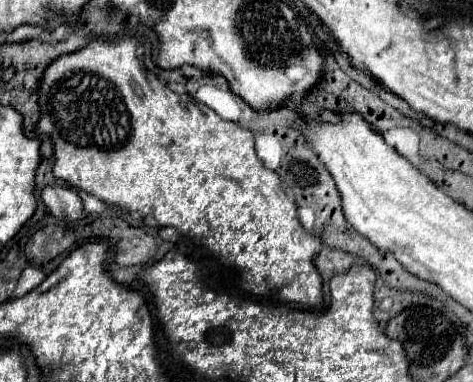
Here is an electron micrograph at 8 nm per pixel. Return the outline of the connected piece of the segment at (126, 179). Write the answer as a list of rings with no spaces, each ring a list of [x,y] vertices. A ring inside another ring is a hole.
[[[99,35],[99,37],[91,37],[85,47],[81,47],[81,49],[77,49],[73,53],[67,53],[67,55],[59,55],[57,59],[53,59],[45,67],[43,77],[39,81],[41,119],[39,119],[37,127],[35,127],[35,133],[47,135],[51,139],[51,143],[53,143],[53,149],[55,149],[53,175],[57,179],[69,181],[69,185],[75,187],[75,189],[83,189],[83,191],[99,197],[101,201],[105,201],[109,205],[121,205],[121,207],[127,207],[129,211],[139,209],[143,215],[155,215],[159,225],[175,227],[183,235],[193,237],[195,241],[199,241],[205,247],[207,253],[219,257],[223,267],[237,269],[241,273],[243,289],[249,291],[249,293],[267,295],[275,287],[281,301],[319,305],[323,301],[321,277],[319,277],[319,273],[317,273],[317,269],[313,265],[313,255],[319,253],[321,239],[317,235],[305,233],[305,229],[301,227],[301,223],[297,219],[297,205],[283,191],[279,191],[279,175],[275,171],[271,171],[271,169],[265,169],[265,165],[257,159],[255,147],[253,147],[253,133],[245,131],[239,123],[221,119],[217,113],[213,113],[209,107],[205,107],[201,101],[197,101],[195,95],[191,96],[188,93],[179,93],[177,95],[175,91],[171,91],[167,87],[167,83],[161,83],[161,79],[145,67],[143,55],[145,55],[145,37],[139,37],[139,35],[105,37],[105,35]]]

